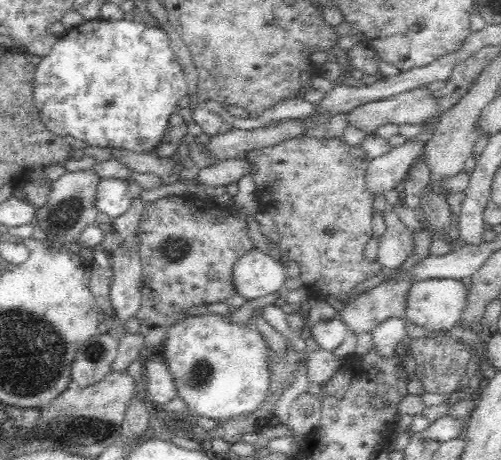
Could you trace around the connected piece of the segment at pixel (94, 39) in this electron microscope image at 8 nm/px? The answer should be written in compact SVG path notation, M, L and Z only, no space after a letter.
M98 18L85 21L72 30L68 30L65 34L59 36L59 40L53 45L50 53L42 57L41 62L35 67L31 85L33 85L33 101L35 101L35 108L39 111L39 117L53 134L62 137L69 134L69 136L83 140L91 146L125 149L139 154L151 154L156 158L160 157L152 150L159 144L167 128L167 120L169 120L171 114L179 109L180 105L185 103L185 96L188 94L187 81L185 81L183 70L175 57L175 53L173 53L173 49L171 49L167 33L159 27L149 26L145 22L137 22L133 19L111 21Z

